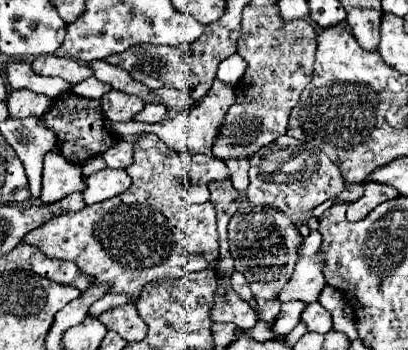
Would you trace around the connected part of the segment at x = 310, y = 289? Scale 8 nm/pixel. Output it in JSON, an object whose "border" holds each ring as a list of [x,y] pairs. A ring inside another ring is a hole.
{"border":[[[315,254],[309,258],[301,258],[295,264],[295,272],[291,276],[291,280],[283,286],[283,290],[279,292],[279,300],[281,302],[289,302],[289,300],[301,300],[301,302],[315,302],[325,286],[325,278],[323,278],[323,256]]]}

